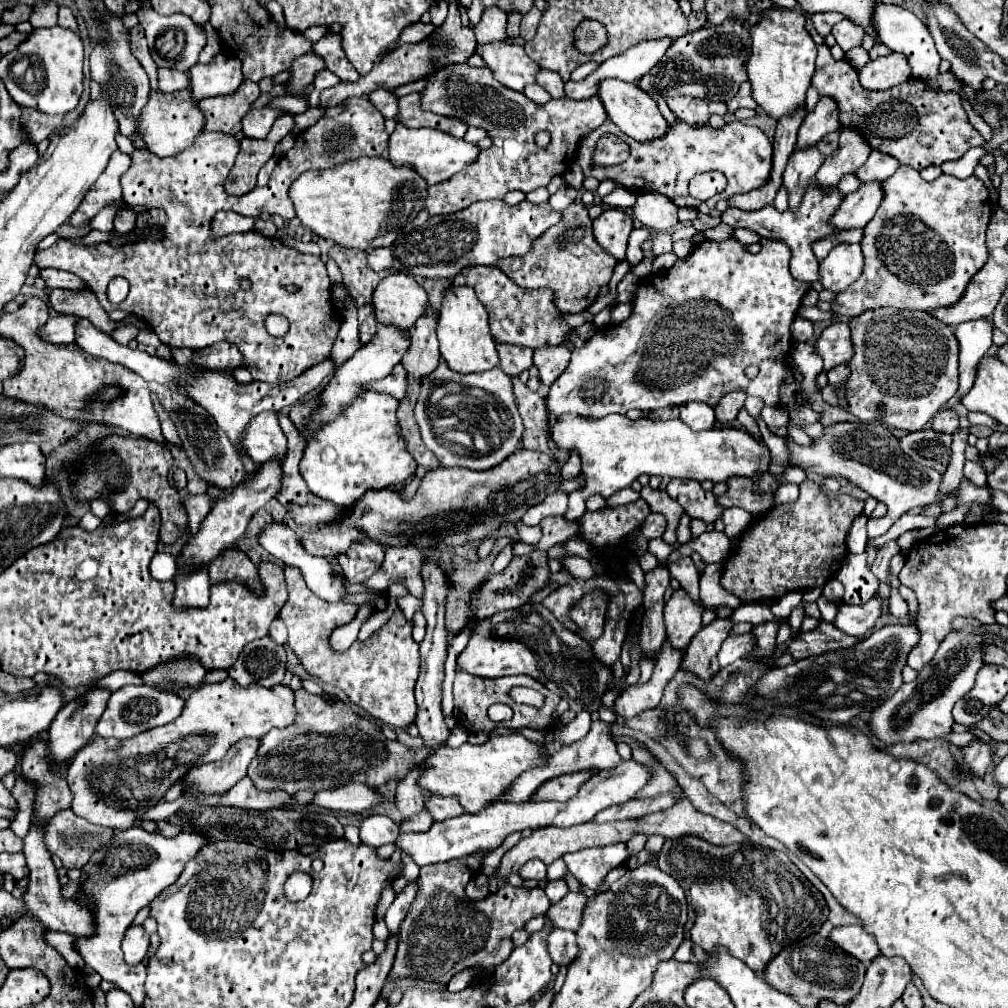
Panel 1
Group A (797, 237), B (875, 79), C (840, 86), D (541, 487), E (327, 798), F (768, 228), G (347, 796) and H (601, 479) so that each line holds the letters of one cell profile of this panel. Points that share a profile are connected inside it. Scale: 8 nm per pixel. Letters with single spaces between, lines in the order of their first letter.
A F
B
C
D
E G
H

